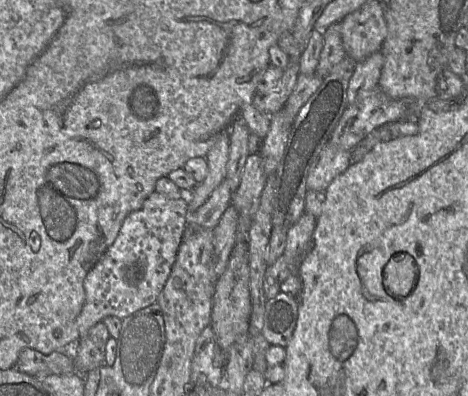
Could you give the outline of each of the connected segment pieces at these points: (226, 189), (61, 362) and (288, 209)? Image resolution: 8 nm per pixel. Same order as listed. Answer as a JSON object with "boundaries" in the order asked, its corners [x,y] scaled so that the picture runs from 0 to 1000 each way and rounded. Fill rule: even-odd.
{"boundaries":[[[[481,452],[453,485],[444,505],[415,538],[402,540],[402,571],[457,578],[494,515],[498,487]]],[[[66,879],[43,886],[30,929],[71,952],[165,942],[158,912],[143,889],[92,894]]],[[[737,141],[694,192],[658,255],[641,273],[620,326],[605,391],[592,419],[588,480],[581,508],[581,571],[622,573],[652,538],[654,457],[684,384],[705,354],[707,338],[744,268],[741,232],[761,157]]]]}

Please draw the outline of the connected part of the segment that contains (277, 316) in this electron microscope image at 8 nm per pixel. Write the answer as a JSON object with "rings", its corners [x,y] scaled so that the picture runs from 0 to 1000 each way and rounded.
{"rings":[[[598,735],[585,753],[568,758],[560,843],[577,869],[611,876],[626,846],[635,803],[632,753]]]}

